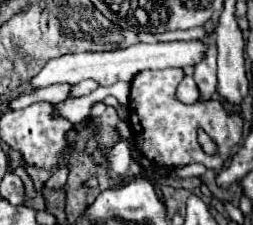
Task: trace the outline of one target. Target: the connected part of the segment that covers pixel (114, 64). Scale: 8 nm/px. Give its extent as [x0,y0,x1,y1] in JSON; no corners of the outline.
[29,41,207,89]

